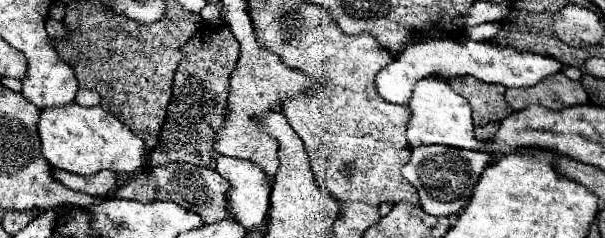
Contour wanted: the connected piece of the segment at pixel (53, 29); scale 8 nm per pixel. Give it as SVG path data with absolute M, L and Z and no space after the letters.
M49 18L49 20L47 20L47 34L49 34L51 38L65 38L67 26L65 26L61 20Z

